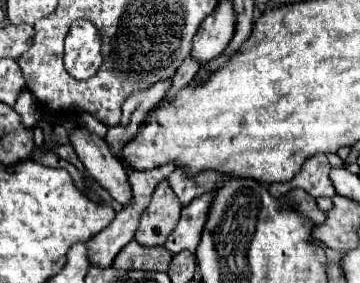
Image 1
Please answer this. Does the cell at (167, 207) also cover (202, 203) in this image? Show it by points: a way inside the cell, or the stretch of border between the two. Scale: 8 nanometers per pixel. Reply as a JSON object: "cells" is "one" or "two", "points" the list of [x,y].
{"cells":"two","points":[[164,246],[165,242],[168,240],[168,237],[173,233],[173,230],[176,228],[177,222],[180,220],[183,208]]}

